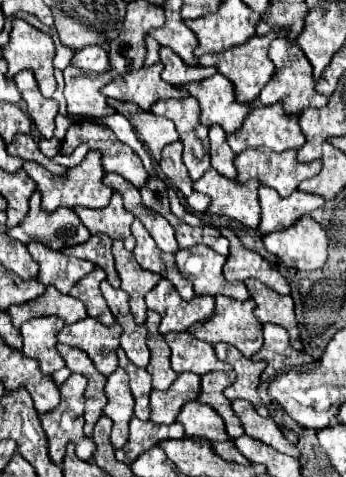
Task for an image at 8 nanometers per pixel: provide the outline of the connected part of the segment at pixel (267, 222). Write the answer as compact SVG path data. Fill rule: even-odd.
M260 186L258 196L260 196L260 206L262 206L262 220L258 226L260 234L286 230L294 222L298 222L302 216L308 216L312 210L324 204L322 196L306 194L300 190L292 192L288 198L280 198L278 192L274 192L272 188Z

